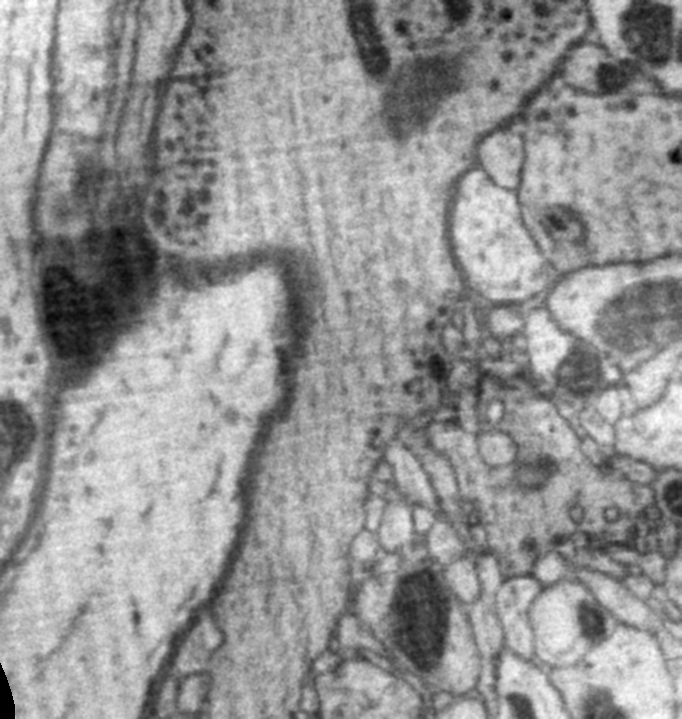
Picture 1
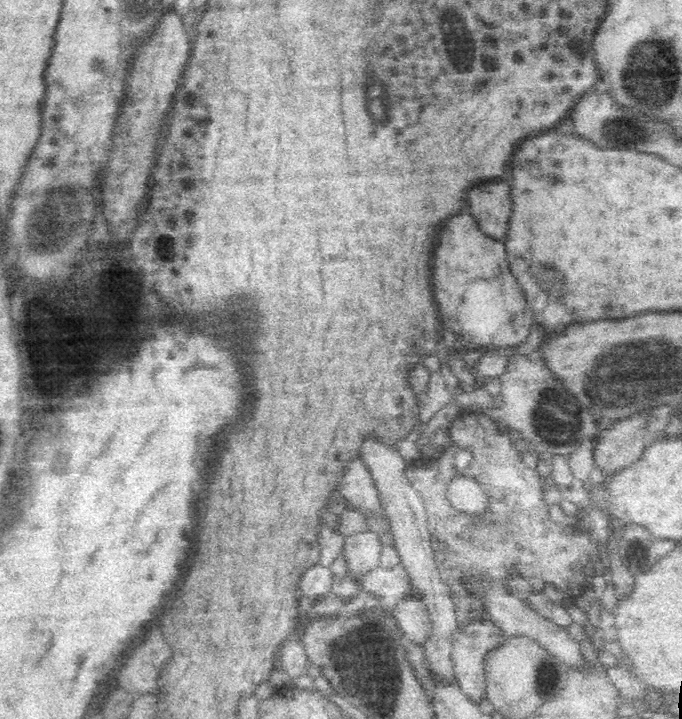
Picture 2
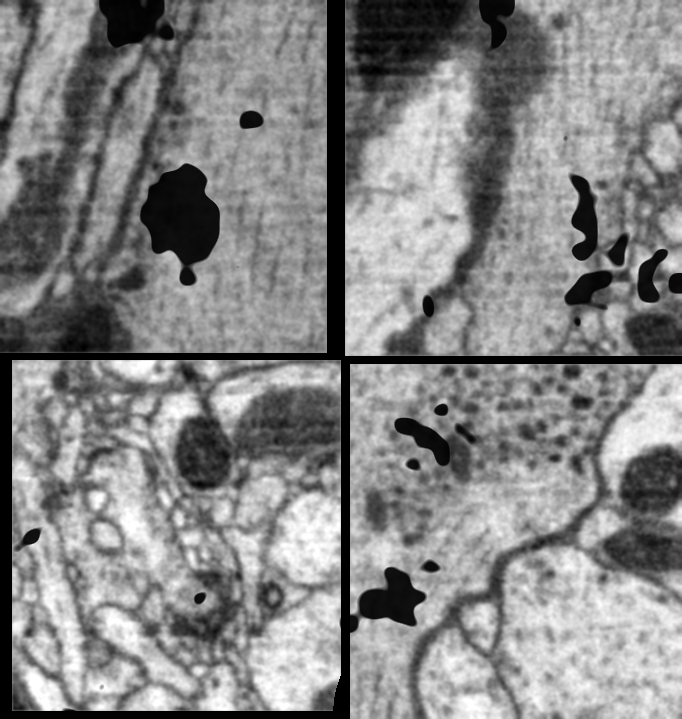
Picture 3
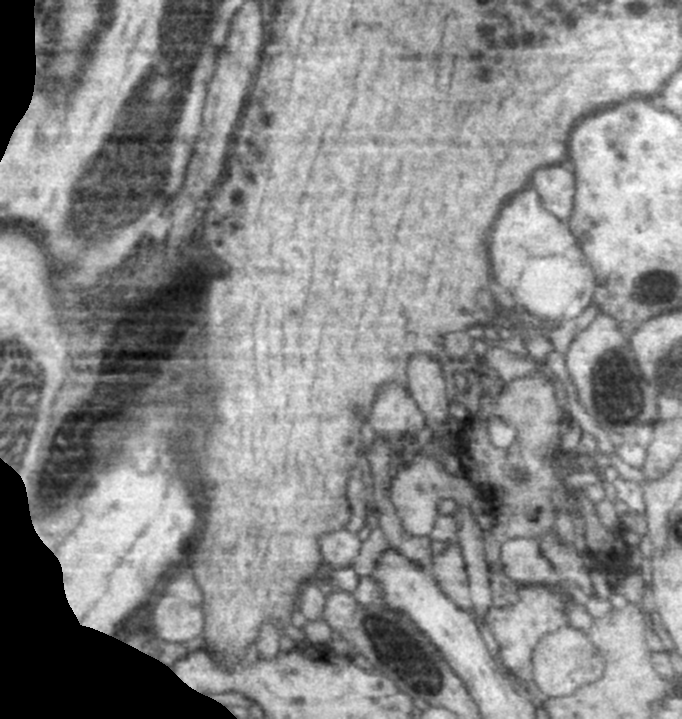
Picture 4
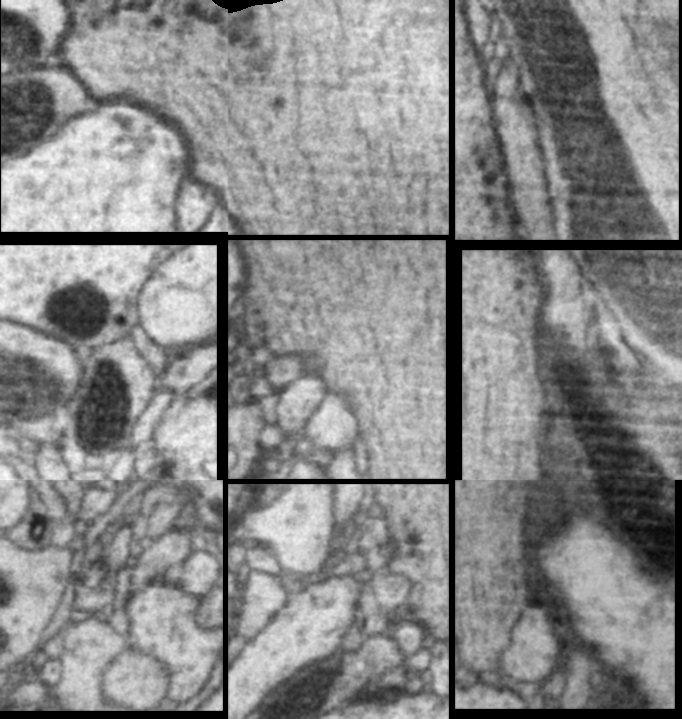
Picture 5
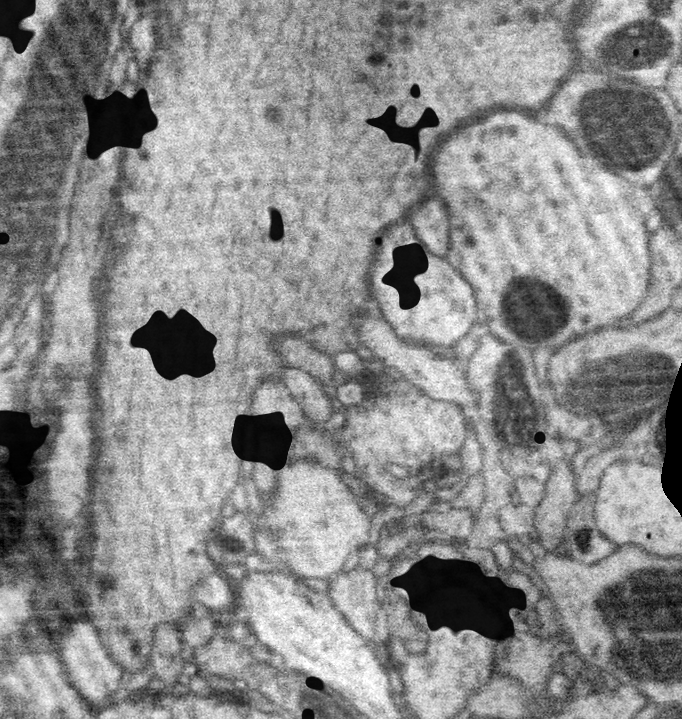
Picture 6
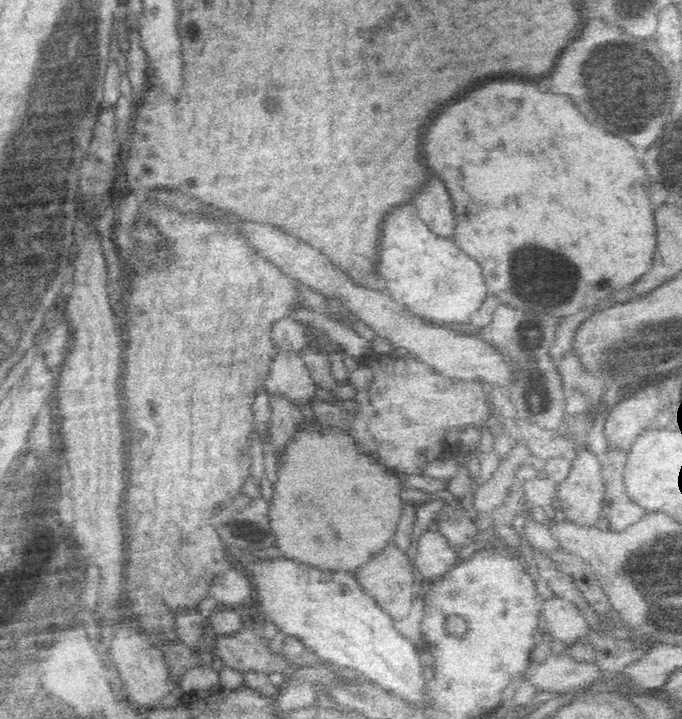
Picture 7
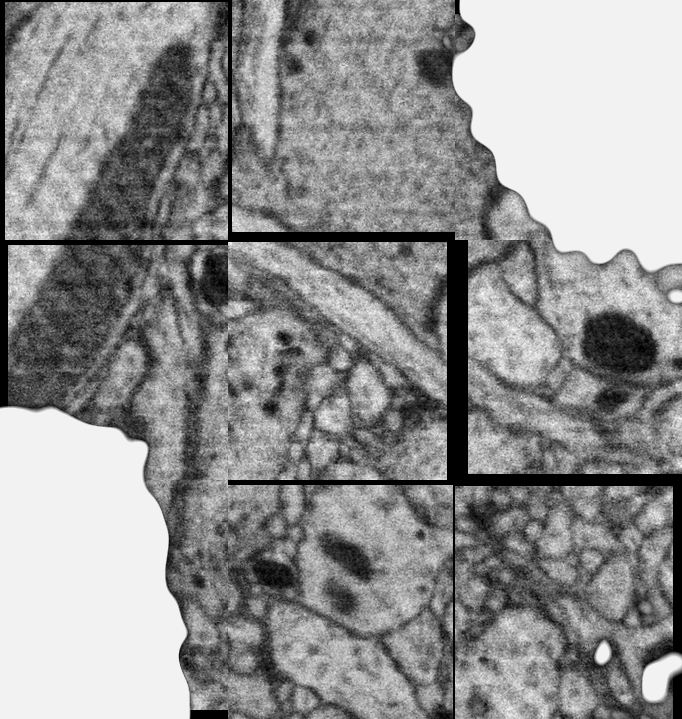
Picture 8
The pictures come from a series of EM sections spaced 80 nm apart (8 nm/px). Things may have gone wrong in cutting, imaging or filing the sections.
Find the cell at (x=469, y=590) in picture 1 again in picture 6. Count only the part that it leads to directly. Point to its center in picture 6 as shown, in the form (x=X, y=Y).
(x=355, y=593)

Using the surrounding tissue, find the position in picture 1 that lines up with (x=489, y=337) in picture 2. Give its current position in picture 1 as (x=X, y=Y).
(x=510, y=291)

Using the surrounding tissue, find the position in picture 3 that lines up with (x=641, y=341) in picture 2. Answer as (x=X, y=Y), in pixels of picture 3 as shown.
(x=287, y=388)

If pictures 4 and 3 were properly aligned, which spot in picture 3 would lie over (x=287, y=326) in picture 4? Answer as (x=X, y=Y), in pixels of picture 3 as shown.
(x=548, y=39)

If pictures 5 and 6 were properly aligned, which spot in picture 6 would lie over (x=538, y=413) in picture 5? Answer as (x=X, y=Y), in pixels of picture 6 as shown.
(x=93, y=408)

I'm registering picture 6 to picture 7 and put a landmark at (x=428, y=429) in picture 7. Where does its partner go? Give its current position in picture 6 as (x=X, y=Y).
(x=407, y=449)

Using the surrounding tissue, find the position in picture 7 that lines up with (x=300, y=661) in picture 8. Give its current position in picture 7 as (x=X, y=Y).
(x=277, y=611)

